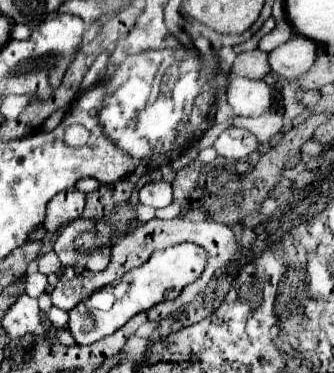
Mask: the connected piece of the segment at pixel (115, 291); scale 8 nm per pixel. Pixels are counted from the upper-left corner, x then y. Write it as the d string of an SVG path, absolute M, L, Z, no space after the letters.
M180 243L176 247L166 247L160 253L152 253L152 257L144 265L128 271L118 281L100 289L102 295L114 299L112 303L106 303L104 307L90 307L86 301L80 301L76 307L72 307L68 311L68 315L70 315L68 331L72 333L72 337L76 339L78 345L96 343L98 339L112 335L134 315L144 313L162 301L176 299L180 295L180 291L202 273L204 263L206 263L204 251L200 251L200 247L196 247L194 243Z

